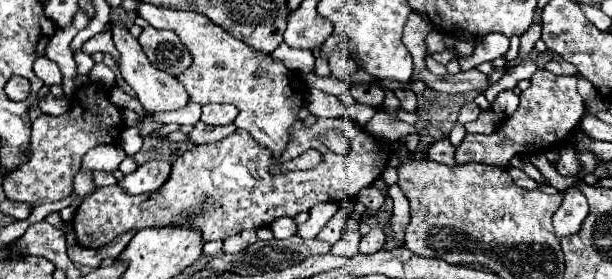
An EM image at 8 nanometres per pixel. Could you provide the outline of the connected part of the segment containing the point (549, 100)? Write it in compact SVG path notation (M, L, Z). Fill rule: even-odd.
M537 70L533 74L531 86L521 92L519 108L499 124L493 134L467 134L461 146L455 152L457 164L493 164L505 168L505 164L517 154L537 154L561 146L569 134L579 126L579 120L585 116L583 98L577 92L575 76L555 76L547 70Z

